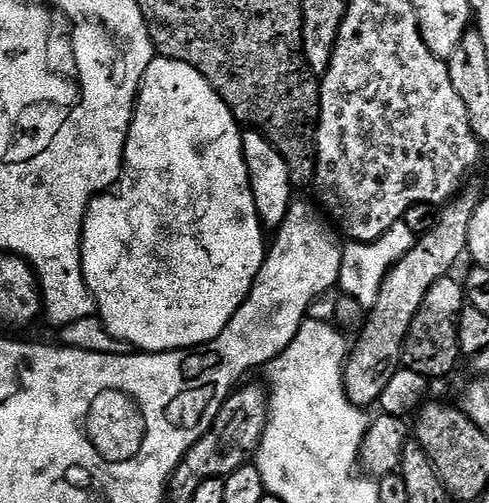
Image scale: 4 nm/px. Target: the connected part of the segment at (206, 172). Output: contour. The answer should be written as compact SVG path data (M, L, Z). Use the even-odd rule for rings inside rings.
M158 56L151 62L142 79L138 105L134 107L134 117L128 130L122 177L112 191L94 197L82 223L82 269L90 293L94 295L97 315L106 332L129 344L131 349L140 352L175 352L178 348L198 348L212 342L212 338L216 338L216 334L220 334L224 326L232 322L232 314L236 314L236 310L240 310L240 306L248 298L262 264L266 261L268 236L265 236L267 233L252 198L250 175L242 149L243 135L243 129L234 119L234 111L222 101L220 94L216 94L216 90L202 77L200 70L188 66L188 62L170 60L166 56Z

